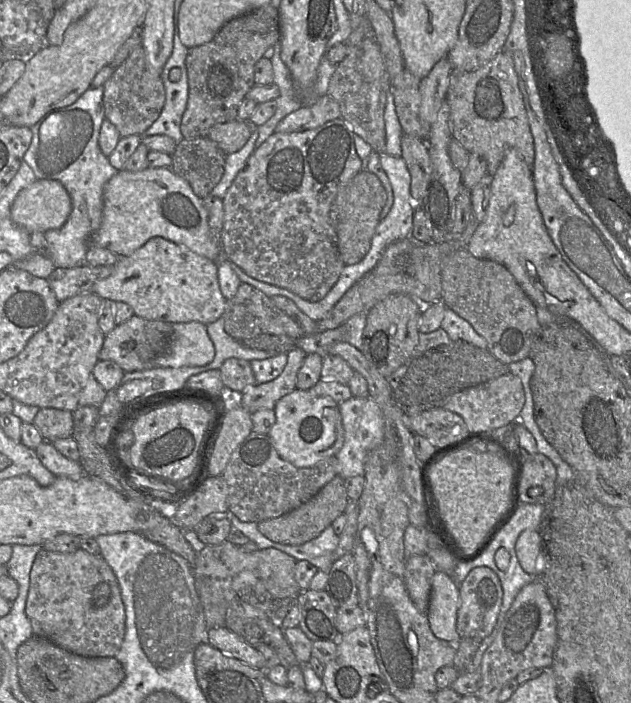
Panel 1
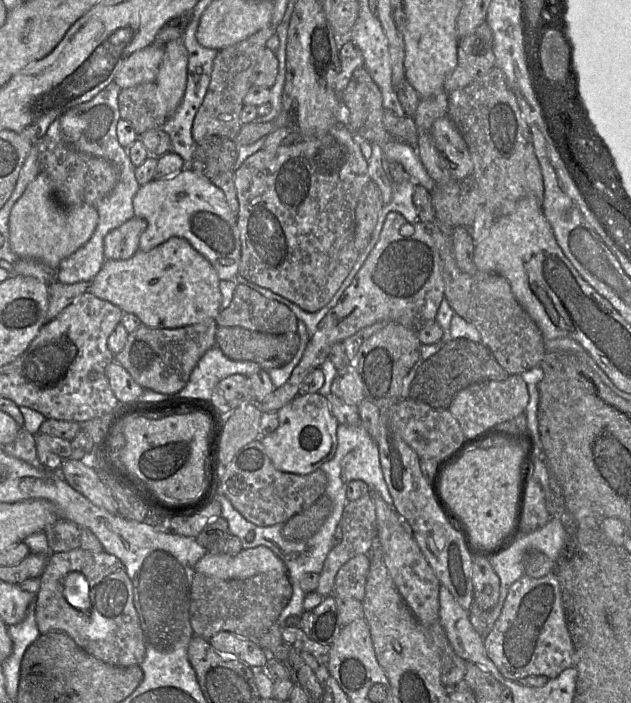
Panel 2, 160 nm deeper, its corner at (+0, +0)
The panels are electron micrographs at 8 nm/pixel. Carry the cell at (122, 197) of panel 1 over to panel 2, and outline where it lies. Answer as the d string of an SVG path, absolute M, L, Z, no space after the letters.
M184 168L177 174L141 185L133 198L134 216L147 221L147 228L141 234L139 250L149 251L172 237L186 239L192 247L204 256L216 270L220 280L233 280L239 271L241 259L241 236L237 217L226 201L224 192L212 181Z

